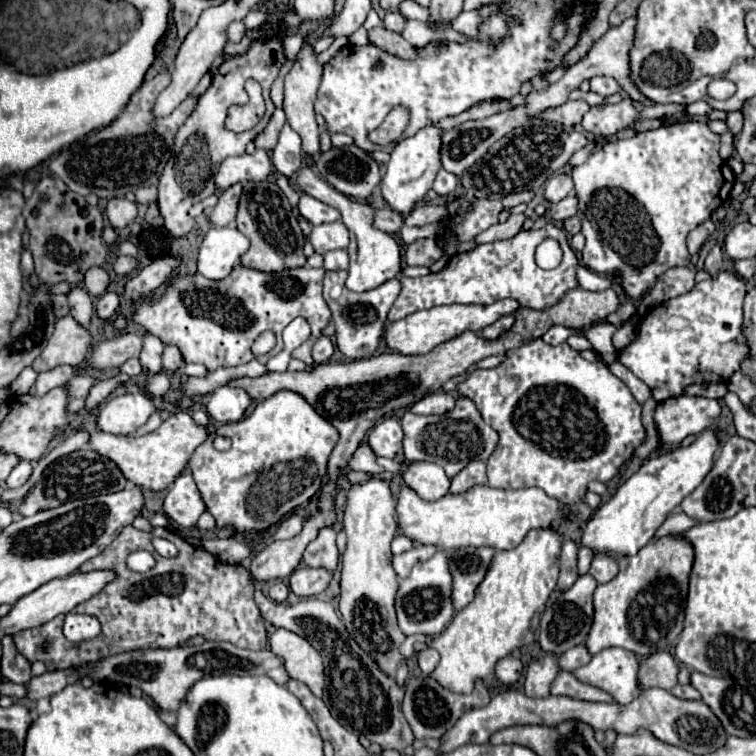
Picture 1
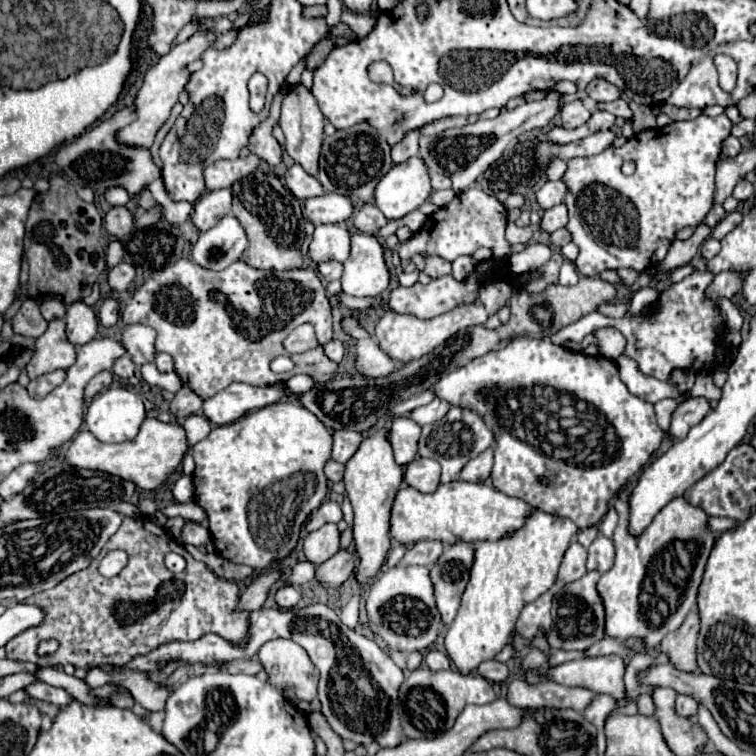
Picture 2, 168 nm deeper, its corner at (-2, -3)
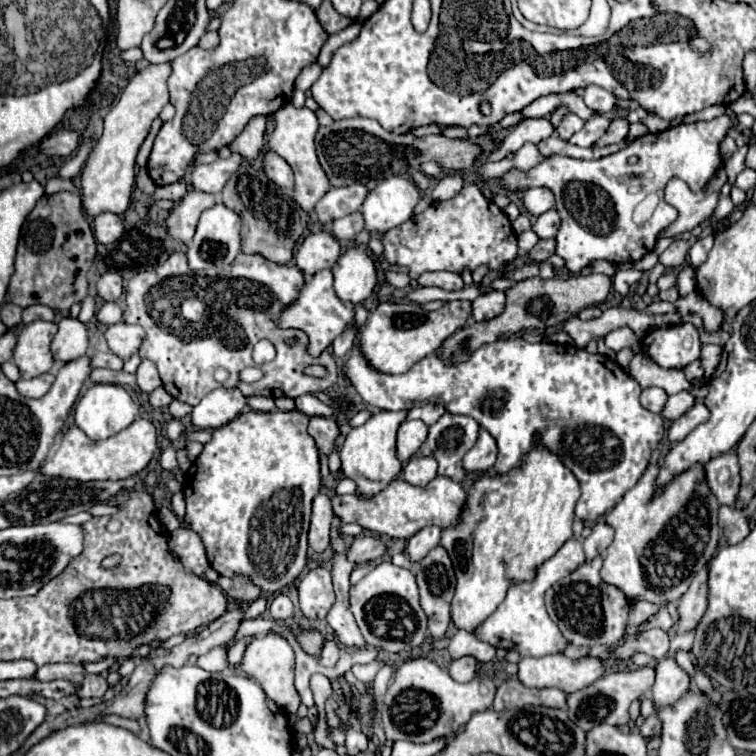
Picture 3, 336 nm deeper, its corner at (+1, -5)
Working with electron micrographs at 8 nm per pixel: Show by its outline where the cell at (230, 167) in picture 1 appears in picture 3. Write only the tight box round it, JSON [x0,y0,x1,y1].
[192,153,242,195]

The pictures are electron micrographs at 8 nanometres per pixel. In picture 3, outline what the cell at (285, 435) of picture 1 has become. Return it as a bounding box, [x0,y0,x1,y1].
[184,409,320,593]

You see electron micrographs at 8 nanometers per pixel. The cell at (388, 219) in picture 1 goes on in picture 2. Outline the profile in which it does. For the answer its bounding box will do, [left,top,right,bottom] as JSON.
[351,203,387,235]

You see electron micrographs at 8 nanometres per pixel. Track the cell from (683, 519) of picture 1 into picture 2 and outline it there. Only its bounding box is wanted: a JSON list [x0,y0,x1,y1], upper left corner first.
[709,517,737,535]

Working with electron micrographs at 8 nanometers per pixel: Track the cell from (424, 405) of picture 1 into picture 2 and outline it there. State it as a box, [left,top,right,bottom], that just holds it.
[409,399,449,425]

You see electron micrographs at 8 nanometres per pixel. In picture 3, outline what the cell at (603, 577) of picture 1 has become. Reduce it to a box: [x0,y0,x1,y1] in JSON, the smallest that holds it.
[584,523,614,561]

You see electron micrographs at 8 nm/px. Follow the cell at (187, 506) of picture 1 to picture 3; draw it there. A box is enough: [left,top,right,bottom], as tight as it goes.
[168,527,210,575]

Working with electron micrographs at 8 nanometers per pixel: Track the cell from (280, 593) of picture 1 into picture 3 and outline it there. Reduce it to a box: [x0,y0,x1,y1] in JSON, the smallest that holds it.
[270,593,294,619]

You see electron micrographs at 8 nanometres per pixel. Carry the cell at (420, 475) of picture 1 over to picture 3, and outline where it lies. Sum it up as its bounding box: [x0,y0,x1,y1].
[402,457,438,487]

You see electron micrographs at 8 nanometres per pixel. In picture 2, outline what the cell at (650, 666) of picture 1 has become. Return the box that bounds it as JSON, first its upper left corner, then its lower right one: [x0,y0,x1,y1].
[661,607,699,671]

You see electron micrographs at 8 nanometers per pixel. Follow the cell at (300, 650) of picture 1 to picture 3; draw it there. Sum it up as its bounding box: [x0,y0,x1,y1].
[240,635,300,713]

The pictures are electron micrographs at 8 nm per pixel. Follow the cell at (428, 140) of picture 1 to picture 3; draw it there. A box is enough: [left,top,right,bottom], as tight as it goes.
[362,177,420,233]

